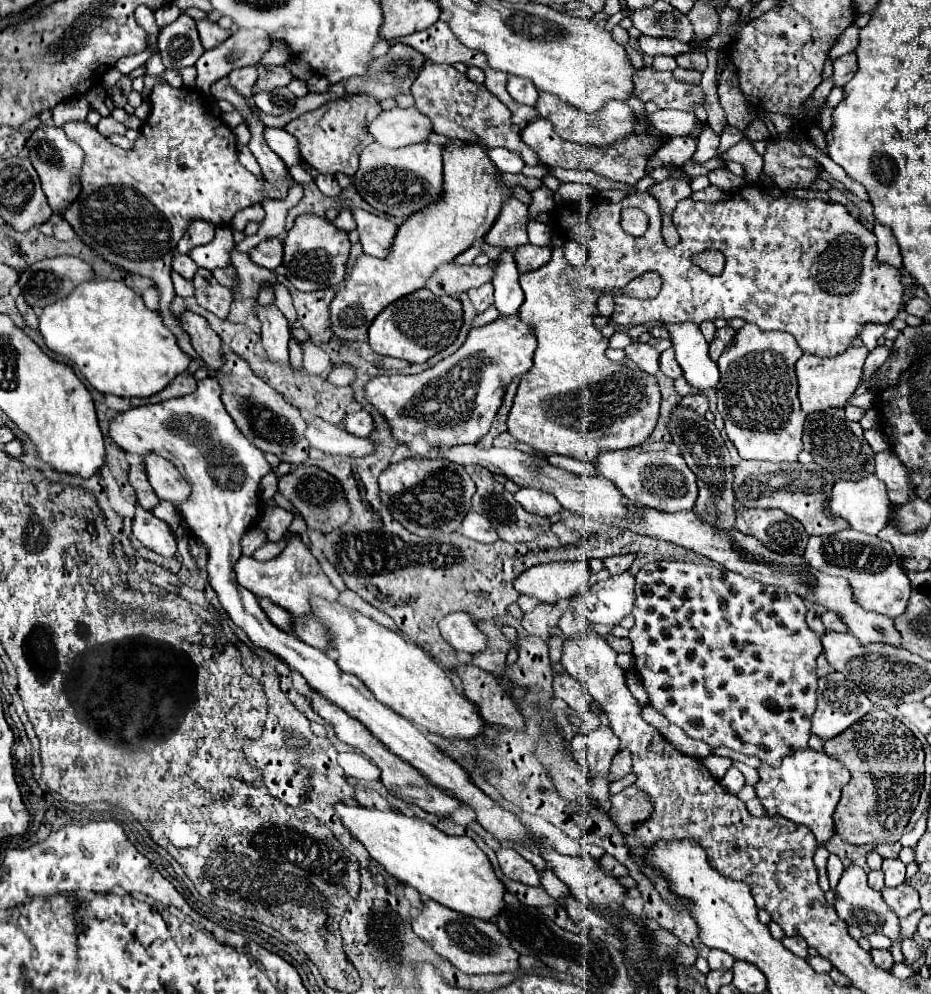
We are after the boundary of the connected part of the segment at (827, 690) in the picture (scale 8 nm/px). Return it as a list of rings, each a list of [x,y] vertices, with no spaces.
[[[834,671],[834,673],[818,679],[818,707],[812,717],[812,733],[824,741],[832,739],[838,733],[842,733],[844,729],[848,729],[862,715],[866,715],[870,709],[872,709],[872,703],[864,695],[864,691],[856,683],[850,683],[844,675],[838,675]]]

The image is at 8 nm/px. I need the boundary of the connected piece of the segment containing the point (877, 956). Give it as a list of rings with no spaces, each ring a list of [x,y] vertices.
[[[872,949],[872,951],[870,951],[870,955],[872,955],[874,965],[878,965],[878,967],[882,967],[882,969],[886,969],[886,971],[894,965],[892,955],[890,955],[890,951],[888,951],[888,949]]]

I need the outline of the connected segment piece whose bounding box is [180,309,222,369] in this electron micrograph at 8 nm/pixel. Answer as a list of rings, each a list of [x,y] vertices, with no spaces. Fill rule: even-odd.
[[[186,309],[180,315],[180,323],[182,323],[184,331],[190,335],[192,347],[204,359],[204,363],[210,369],[218,369],[222,365],[222,347],[220,347],[222,341],[212,331],[212,327],[206,323],[206,319]]]

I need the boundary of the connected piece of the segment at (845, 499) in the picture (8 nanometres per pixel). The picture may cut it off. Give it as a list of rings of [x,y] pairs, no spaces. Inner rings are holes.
[[[870,475],[870,477],[860,479],[860,481],[836,481],[828,507],[830,507],[830,511],[834,515],[840,515],[840,517],[848,519],[848,523],[850,523],[852,529],[868,533],[868,535],[878,535],[880,529],[890,519],[892,503],[888,499],[886,485],[880,479],[876,479],[874,475]]]

